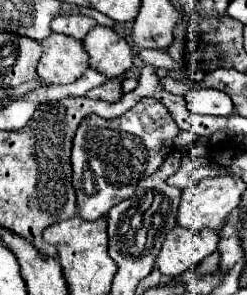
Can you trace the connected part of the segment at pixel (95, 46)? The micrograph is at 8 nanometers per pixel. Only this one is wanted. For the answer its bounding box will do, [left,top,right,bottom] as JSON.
[83,26,135,78]

